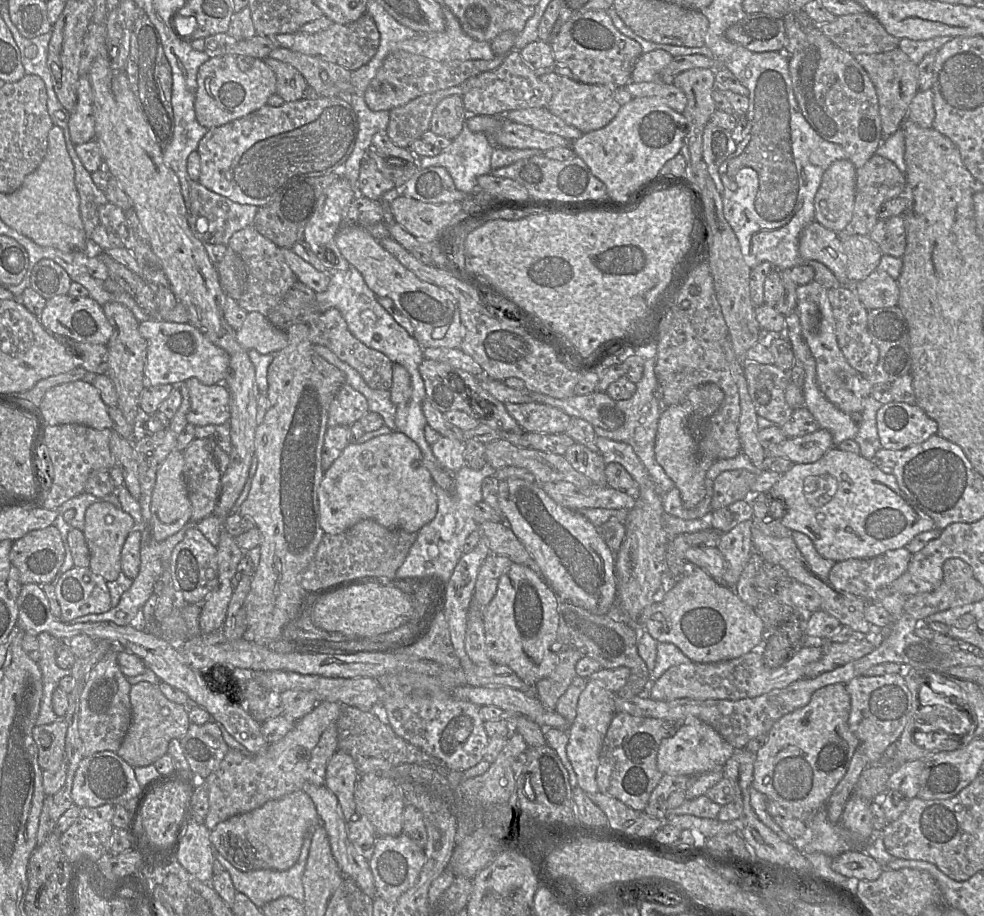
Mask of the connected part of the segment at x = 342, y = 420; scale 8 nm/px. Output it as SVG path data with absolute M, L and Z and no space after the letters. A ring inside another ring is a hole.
M345 383L330 404L328 427L350 427L368 412L369 407L365 396Z

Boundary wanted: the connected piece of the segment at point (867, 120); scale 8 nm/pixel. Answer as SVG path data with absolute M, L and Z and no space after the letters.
M803 11L796 12L794 17L805 33L803 48L788 56L792 90L799 109L811 128L825 141L840 145L858 169L876 154L884 139L873 82L855 56L831 42Z

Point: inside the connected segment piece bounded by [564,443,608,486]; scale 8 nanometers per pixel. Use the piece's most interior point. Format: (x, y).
(591, 464)

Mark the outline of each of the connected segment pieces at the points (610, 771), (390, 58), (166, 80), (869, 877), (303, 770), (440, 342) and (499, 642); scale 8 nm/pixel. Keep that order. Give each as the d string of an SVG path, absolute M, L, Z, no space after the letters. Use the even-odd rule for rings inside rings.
M617 712L603 741L596 772L599 791L612 796L636 811L644 811L651 793L662 776L657 768L657 752L660 742L673 736L684 721L636 717Z
M394 51L385 58L382 66L377 70L364 93L364 101L372 111L391 111L419 96L458 86L480 73L494 70L503 63L505 56L495 56L492 60L437 61L405 51ZM382 82L389 82L393 86L391 93L380 91Z
M135 8L130 39L130 52L125 66L129 87L146 123L151 139L164 153L174 136L175 120L171 103L172 69L161 38L146 12Z
M851 850L834 857L831 868L858 881L874 881L883 873L883 867L864 850Z
M320 702L285 737L269 744L265 752L245 755L229 749L218 768L204 779L209 801L205 826L211 831L220 822L302 790L305 784L325 785L327 764L338 750L337 721L341 708L339 703Z
M343 225L335 236L342 256L363 276L377 297L388 297L414 327L414 338L422 349L460 348L465 336L456 298L447 290L420 280L385 250L366 228Z
M512 563L501 575L496 594L483 613L487 654L493 663L508 666L532 687L549 676L558 665L553 644L559 625L559 600L541 575Z

